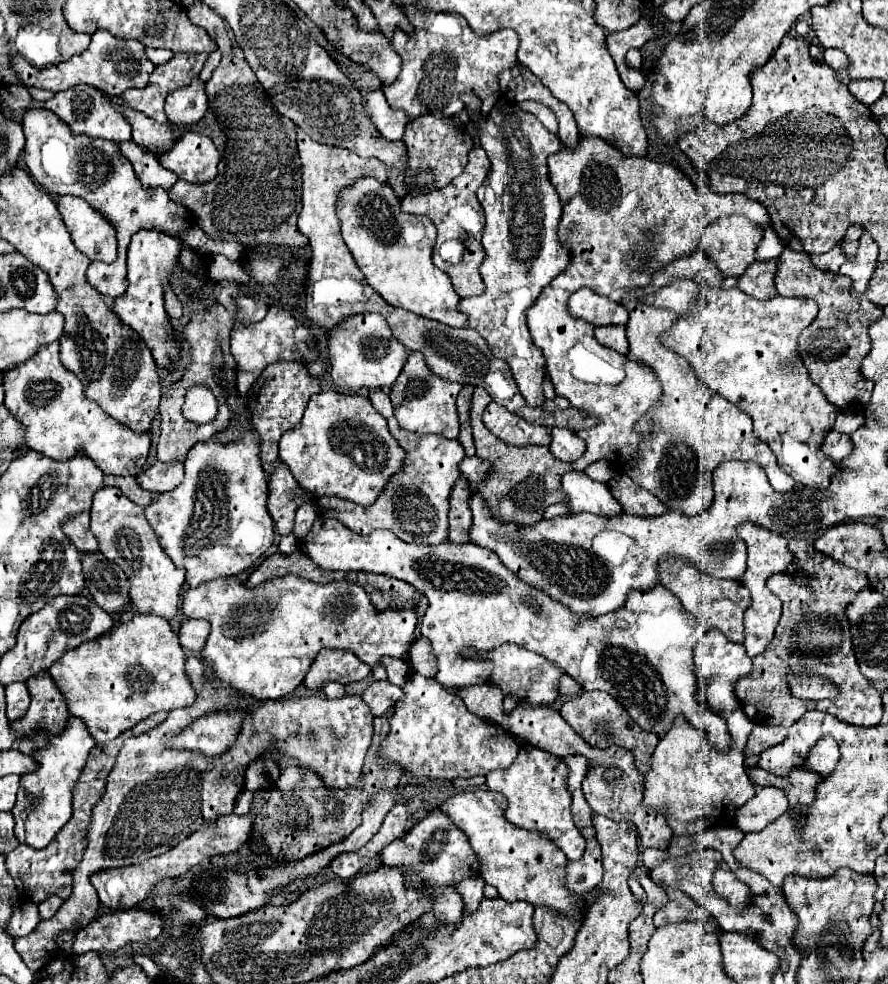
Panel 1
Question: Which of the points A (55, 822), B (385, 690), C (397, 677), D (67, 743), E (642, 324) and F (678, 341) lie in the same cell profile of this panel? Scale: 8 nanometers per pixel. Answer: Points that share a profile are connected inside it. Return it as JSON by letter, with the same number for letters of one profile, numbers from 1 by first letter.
{"A":1,"B":2,"C":3,"D":1,"E":4,"F":5}

